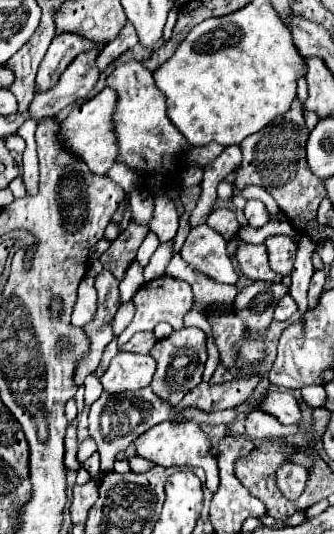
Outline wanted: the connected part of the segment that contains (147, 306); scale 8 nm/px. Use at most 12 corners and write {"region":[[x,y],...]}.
{"region":[[159,277],[133,295],[135,317],[117,337],[125,345],[139,331],[165,321],[183,329],[193,309],[185,281]]}

